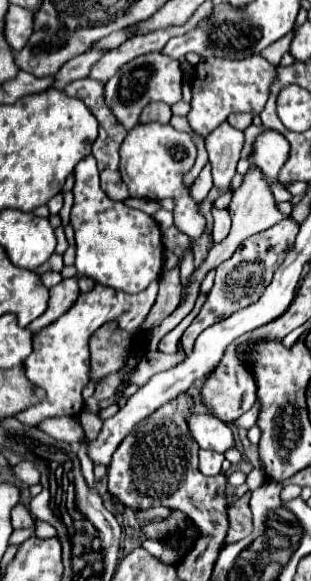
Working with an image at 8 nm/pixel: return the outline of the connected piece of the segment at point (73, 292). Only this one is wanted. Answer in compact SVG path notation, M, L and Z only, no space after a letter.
M77 278L61 280L57 286L53 286L49 290L49 306L47 306L47 310L37 320L33 320L27 326L27 330L31 330L33 334L37 334L39 330L43 330L49 324L53 324L59 316L63 316L75 304L75 300L79 298L79 294L81 294L81 290L77 286Z

